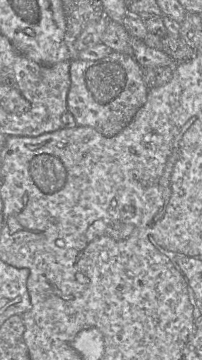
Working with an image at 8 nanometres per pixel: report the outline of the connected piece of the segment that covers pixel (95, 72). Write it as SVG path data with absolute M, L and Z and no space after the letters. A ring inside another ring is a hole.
M116 51L96 61L72 59L70 80L67 110L78 126L92 127L106 137L116 136L133 120L145 104L149 90L135 58Z

